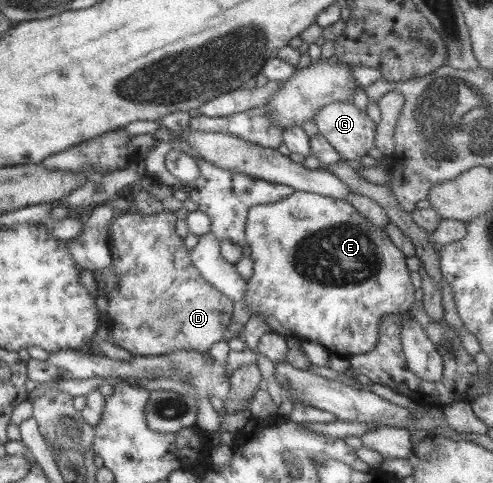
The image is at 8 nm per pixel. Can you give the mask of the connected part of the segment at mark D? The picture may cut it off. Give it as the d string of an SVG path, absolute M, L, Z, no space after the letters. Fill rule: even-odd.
M137 211L124 212L110 225L109 244L113 255L114 271L118 283L105 297L109 301L108 330L114 343L133 356L168 355L177 351L195 351L208 354L215 343L224 341L233 316L234 302L206 281L193 266L183 236L175 232L175 212L159 211L144 214Z

